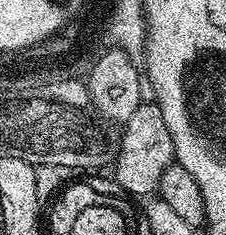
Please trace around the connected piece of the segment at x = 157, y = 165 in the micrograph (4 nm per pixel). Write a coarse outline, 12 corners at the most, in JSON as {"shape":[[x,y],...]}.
{"shape":[[143,103],[122,126],[115,181],[146,198],[175,161],[161,107]]}

